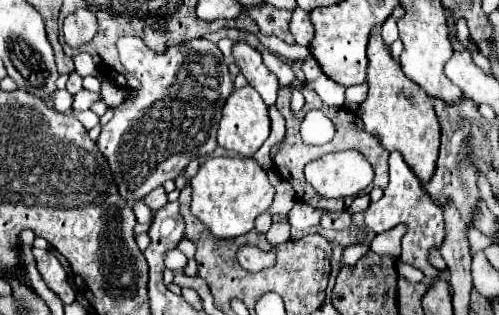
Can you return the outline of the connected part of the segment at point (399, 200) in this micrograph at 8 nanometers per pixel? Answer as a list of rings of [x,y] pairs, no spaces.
[[[391,152],[389,154],[389,186],[385,188],[383,198],[365,210],[365,226],[379,234],[379,232],[391,230],[393,226],[401,222],[407,224],[407,234],[403,236],[401,262],[419,268],[427,280],[437,278],[439,272],[427,262],[427,250],[433,246],[439,248],[439,244],[443,242],[443,236],[445,236],[443,210],[433,202],[431,196],[427,196],[423,184],[415,178],[413,170],[405,164],[403,156],[399,156],[399,152]]]

